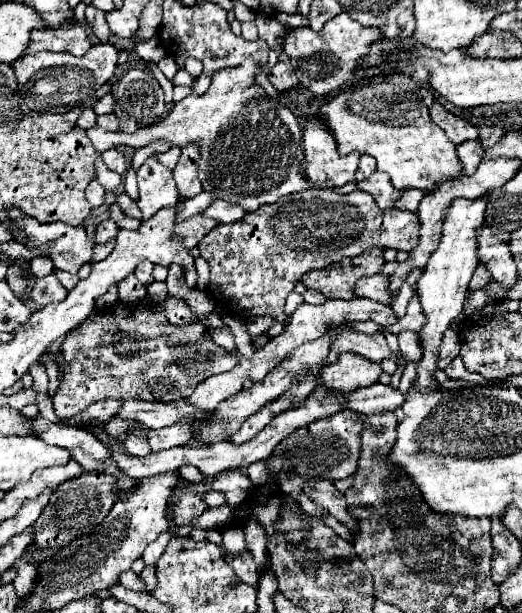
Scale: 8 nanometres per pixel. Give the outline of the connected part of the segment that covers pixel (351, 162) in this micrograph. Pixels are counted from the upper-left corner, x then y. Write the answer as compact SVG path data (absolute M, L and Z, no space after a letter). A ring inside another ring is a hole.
M311 117L303 129L303 143L307 159L305 173L313 185L331 181L333 187L343 187L345 183L355 179L361 155L337 155L331 133L323 125L319 125L315 117Z

